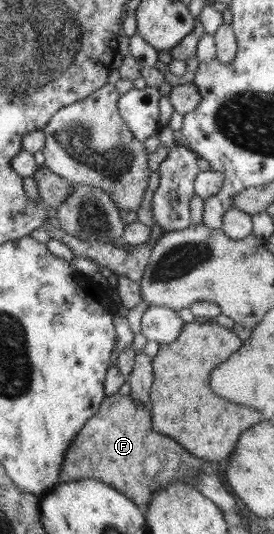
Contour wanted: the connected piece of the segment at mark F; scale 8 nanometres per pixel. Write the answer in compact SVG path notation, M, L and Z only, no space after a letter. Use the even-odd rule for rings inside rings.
M116 393L104 397L98 411L86 421L78 437L70 443L59 479L62 484L78 479L98 479L125 494L145 512L157 489L166 488L170 483L194 487L200 471L200 459L192 457L174 439L152 431L152 419L148 409L144 409L142 404L134 402L129 396ZM164 461L170 467L170 471L164 471L166 477L162 477L162 473L156 475ZM158 477L162 477L162 481L158 481Z

